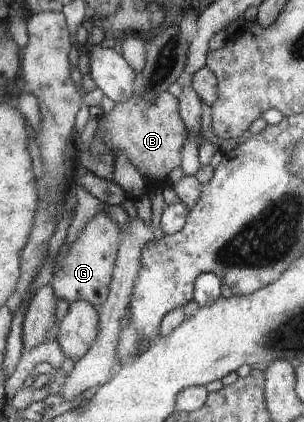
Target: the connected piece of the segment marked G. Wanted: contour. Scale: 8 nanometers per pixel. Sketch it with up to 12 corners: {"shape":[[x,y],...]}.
{"shape":[[101,211],[52,286],[69,305],[110,298],[121,226]]}

